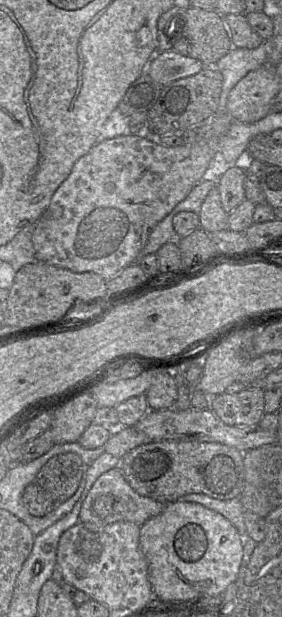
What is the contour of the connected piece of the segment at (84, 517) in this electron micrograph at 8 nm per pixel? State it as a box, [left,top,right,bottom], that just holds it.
[79,466,165,526]

